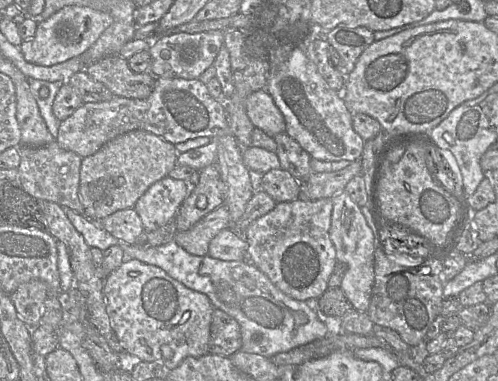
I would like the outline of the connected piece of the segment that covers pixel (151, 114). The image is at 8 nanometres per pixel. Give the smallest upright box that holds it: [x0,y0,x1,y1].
[56,77,232,158]

